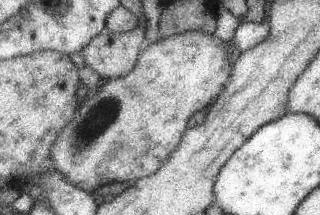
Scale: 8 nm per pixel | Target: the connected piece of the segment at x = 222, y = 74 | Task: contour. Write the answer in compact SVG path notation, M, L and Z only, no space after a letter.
M199 31L171 35L146 45L131 74L102 81L92 98L88 96L81 103L78 114L71 124L67 124L51 151L57 169L71 184L90 194L111 182L137 181L155 174L171 158L175 148L179 148L191 118L198 112L208 111L219 95L227 90L237 57L234 47L225 40Z

